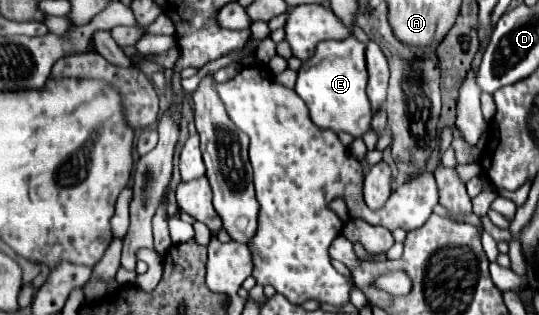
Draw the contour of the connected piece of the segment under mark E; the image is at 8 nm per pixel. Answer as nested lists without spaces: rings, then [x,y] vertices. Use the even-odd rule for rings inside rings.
[[[354,36],[346,40],[326,40],[320,42],[316,54],[308,58],[300,70],[296,80],[296,94],[306,102],[310,110],[310,118],[316,126],[324,130],[348,132],[354,138],[362,136],[370,128],[372,106],[366,96],[366,60],[364,60],[364,44]]]

